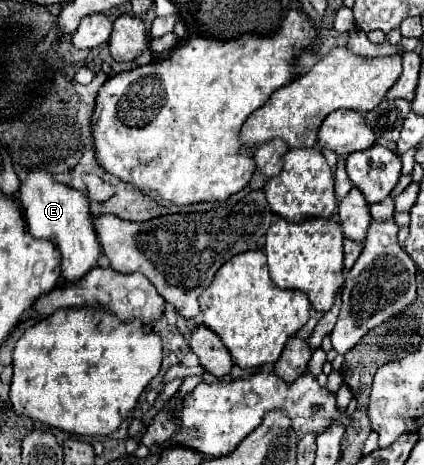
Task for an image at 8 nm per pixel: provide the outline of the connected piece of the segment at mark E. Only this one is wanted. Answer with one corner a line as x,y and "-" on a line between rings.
34,170
22,182
20,202
24,208
28,232
34,238
44,238
44,240
50,240
58,246
60,256
62,256
62,262
60,262
62,282
78,282
84,274
88,274
92,268
98,266
98,258
102,256
102,248
96,240
88,200
82,192
78,192
70,186
58,184
44,170

